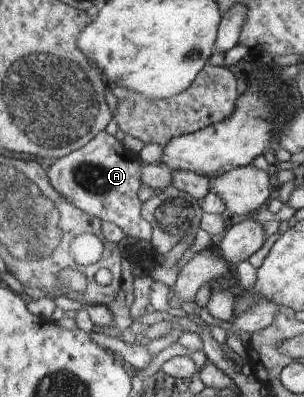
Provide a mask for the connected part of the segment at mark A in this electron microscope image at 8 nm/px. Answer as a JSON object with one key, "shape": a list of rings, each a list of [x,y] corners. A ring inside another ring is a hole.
{"shape":[[[102,131],[83,149],[57,158],[47,174],[60,195],[85,213],[100,217],[103,222],[116,223],[126,235],[136,237],[139,241],[151,241],[154,226],[142,216],[140,192],[144,184],[143,172],[139,156],[125,149],[117,137]]]}

